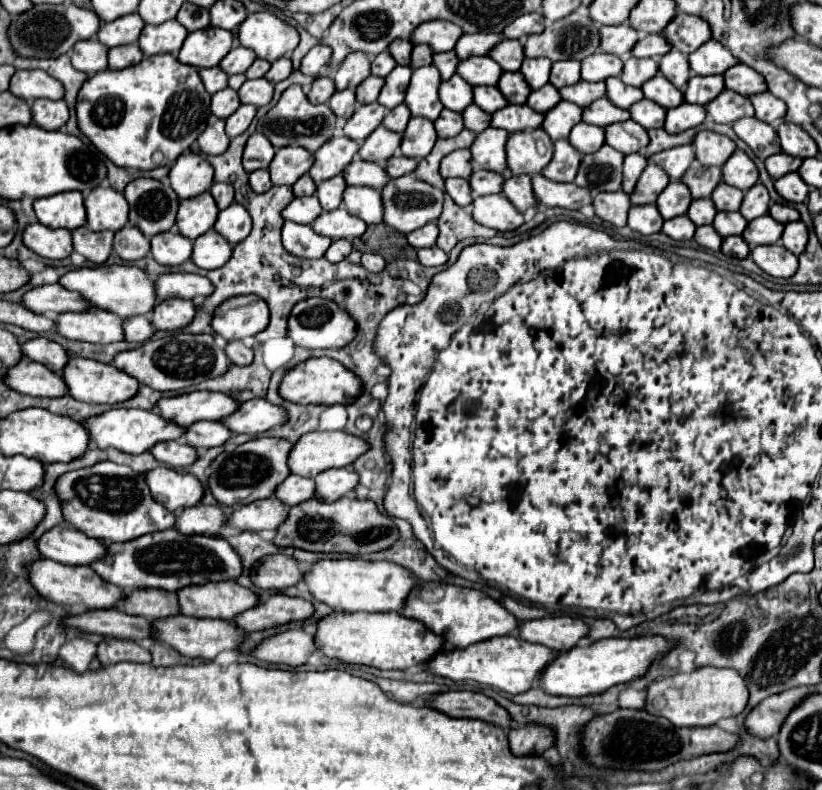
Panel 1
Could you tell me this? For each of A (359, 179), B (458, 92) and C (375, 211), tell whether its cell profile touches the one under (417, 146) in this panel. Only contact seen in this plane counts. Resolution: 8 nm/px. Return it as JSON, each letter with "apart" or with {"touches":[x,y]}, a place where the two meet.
{"A":"apart","B":"apart","C":"apart"}

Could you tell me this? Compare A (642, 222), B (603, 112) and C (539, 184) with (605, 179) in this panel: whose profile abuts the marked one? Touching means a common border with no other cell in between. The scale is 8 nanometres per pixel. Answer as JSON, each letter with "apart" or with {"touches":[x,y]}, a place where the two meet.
{"A":"apart","B":"apart","C":{"touches":[583,187]}}

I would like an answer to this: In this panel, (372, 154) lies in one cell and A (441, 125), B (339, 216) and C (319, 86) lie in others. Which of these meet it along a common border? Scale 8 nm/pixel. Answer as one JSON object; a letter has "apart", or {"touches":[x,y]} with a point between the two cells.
{"A":"apart","B":"apart","C":"apart"}

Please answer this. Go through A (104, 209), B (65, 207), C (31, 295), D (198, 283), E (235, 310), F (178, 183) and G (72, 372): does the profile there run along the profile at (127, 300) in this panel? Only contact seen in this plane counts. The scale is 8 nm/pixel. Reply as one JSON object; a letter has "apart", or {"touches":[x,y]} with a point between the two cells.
{"A":"apart","B":"apart","C":{"touches":[75,291]},"D":{"touches":[154,292]},"E":"apart","F":"apart","G":"apart"}

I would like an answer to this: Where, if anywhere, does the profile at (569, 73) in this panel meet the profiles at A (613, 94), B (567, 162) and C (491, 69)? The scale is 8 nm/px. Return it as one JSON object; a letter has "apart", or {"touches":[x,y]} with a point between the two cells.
{"A":"apart","B":"apart","C":"apart"}

